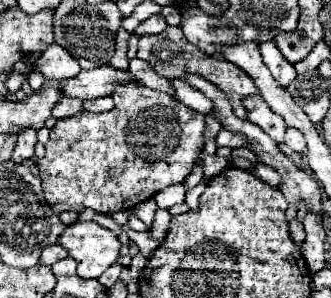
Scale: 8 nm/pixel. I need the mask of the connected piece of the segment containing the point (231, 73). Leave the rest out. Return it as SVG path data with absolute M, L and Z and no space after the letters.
M167 28L165 32L159 32L159 34L145 34L139 38L139 50L137 50L137 58L145 60L147 64L151 64L151 68L167 78L167 80L177 80L177 78L185 78L185 74L197 74L201 78L205 78L207 82L215 84L221 92L225 92L225 96L229 98L231 106L233 106L233 112L237 118L247 118L247 110L243 110L243 104L241 104L241 98L245 96L251 96L251 94L257 94L255 90L255 84L251 82L251 78L247 78L247 74L243 70L239 70L235 64L227 62L227 60L215 60L207 54L201 54L201 50L193 48L183 32L177 28L177 30L171 30Z

